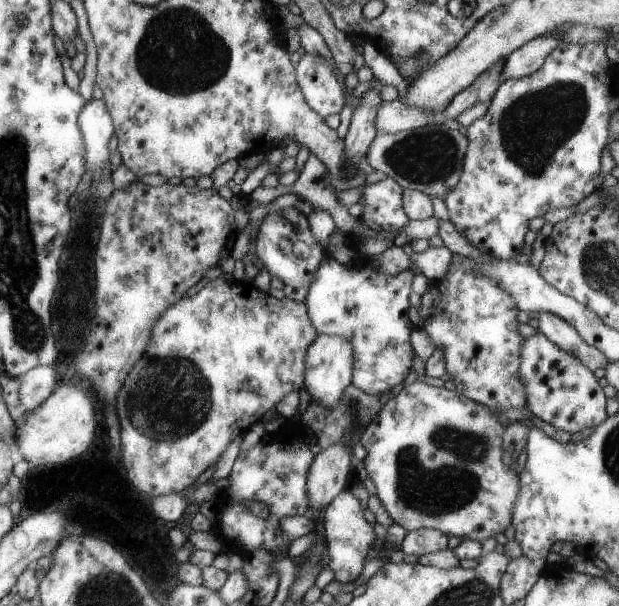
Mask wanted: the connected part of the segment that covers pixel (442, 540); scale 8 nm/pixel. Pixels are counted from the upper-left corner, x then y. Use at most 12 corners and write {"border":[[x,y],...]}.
{"border":[[436,529],[408,531],[399,548],[421,557],[444,550],[448,535]]}

